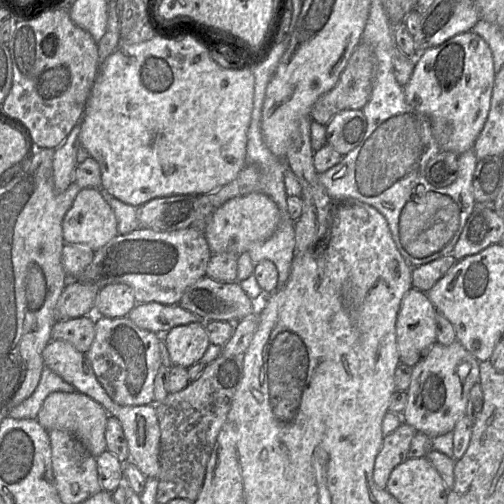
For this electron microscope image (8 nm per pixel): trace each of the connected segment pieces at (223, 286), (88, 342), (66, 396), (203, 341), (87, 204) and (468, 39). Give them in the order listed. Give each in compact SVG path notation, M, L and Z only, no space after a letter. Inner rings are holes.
M205 275L185 290L178 305L199 315L205 322L226 321L236 323L254 312L256 303L248 297L238 282L220 282Z
M95 315L57 320L51 330L53 340L67 341L82 353L87 353L95 338Z
M58 391L46 397L38 412L37 420L46 430L62 429L72 433L97 458L107 450L105 430L109 416L102 405L83 393Z
M200 322L176 326L161 337L173 365L183 368L198 363L210 345L205 323Z
M81 189L63 222L63 239L97 251L118 235L115 214L100 189Z
M465 32L421 55L409 82L403 87L405 99L429 120L432 135L441 151L460 155L473 149L487 121L494 77L490 47L476 33Z

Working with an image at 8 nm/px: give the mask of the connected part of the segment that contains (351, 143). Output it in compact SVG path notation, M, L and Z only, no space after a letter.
M343 110L334 115L325 127L326 144L344 156L363 139L367 121L362 110Z

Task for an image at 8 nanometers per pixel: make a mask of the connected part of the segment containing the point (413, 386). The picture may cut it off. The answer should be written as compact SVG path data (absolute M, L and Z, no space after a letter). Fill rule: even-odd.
M458 341L450 345L435 343L431 346L412 367L402 422L431 438L452 432L457 421L466 415L469 392L479 382L479 363Z

